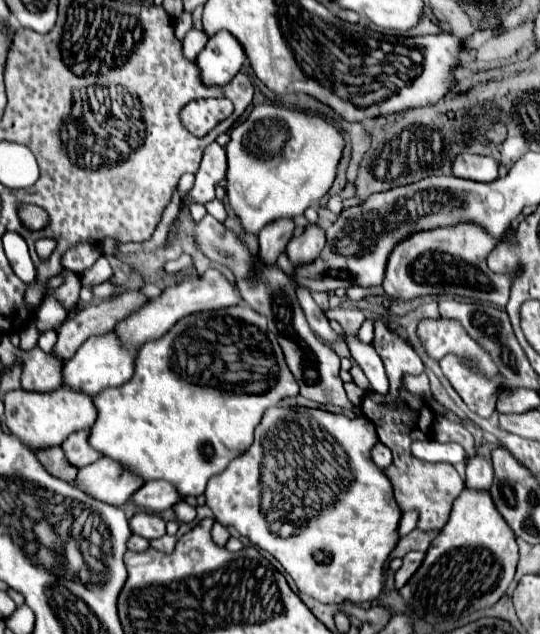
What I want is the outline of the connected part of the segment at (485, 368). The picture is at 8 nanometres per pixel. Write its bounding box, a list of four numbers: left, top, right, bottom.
[419,319,495,377]

